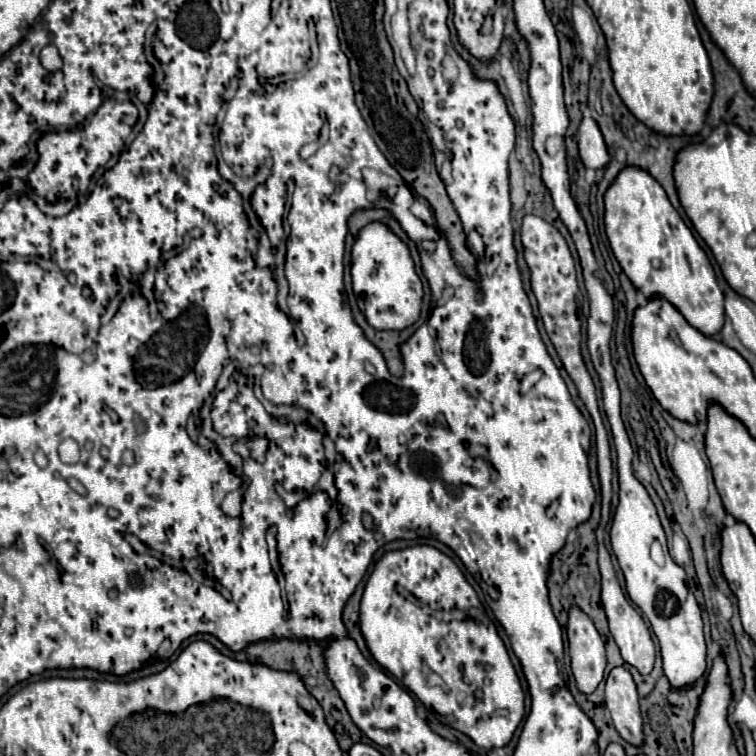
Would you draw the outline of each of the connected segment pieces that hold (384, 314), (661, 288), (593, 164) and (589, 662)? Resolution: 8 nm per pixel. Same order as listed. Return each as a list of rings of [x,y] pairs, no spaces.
[[[373,221],[359,231],[351,247],[351,277],[357,305],[373,329],[403,331],[419,319],[423,283],[415,273],[409,247],[385,223]]]
[[[625,167],[617,175],[613,185],[605,193],[605,231],[611,243],[613,255],[617,257],[623,273],[631,279],[635,289],[639,289],[647,299],[659,297],[659,299],[673,303],[673,307],[681,311],[685,321],[697,327],[707,337],[713,337],[715,333],[721,331],[725,323],[723,291],[717,285],[713,267],[709,265],[709,259],[705,251],[699,247],[691,229],[683,223],[679,213],[669,203],[663,187],[649,173],[637,167]]]
[[[585,113],[579,131],[577,131],[577,143],[579,143],[579,155],[585,167],[591,169],[603,169],[609,161],[609,151],[603,139],[603,133],[595,119]]]
[[[579,607],[569,609],[567,641],[569,641],[571,671],[577,681],[577,689],[581,693],[593,693],[599,681],[603,679],[607,659],[601,635],[593,627],[589,615],[585,615]]]

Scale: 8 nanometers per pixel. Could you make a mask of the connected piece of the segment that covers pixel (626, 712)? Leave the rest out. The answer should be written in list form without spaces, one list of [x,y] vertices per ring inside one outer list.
[[[613,667],[605,681],[605,705],[611,711],[613,723],[619,735],[633,745],[641,745],[643,735],[643,719],[639,711],[639,697],[635,689],[635,681],[625,667]]]

